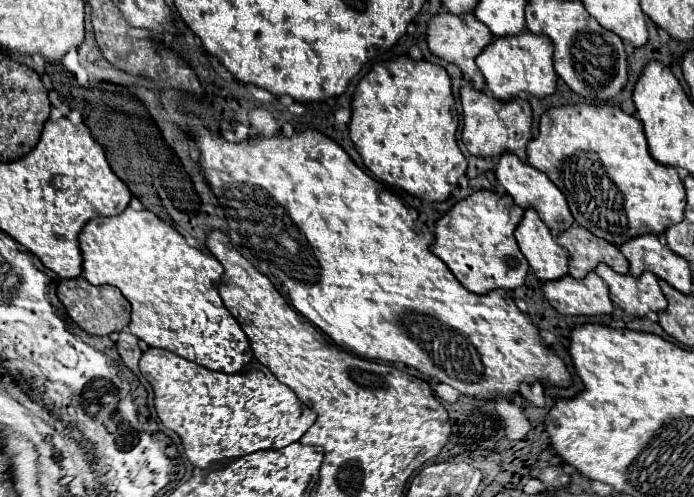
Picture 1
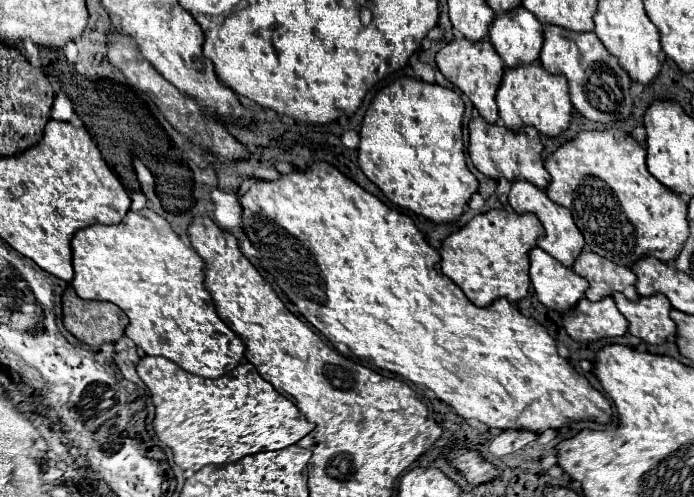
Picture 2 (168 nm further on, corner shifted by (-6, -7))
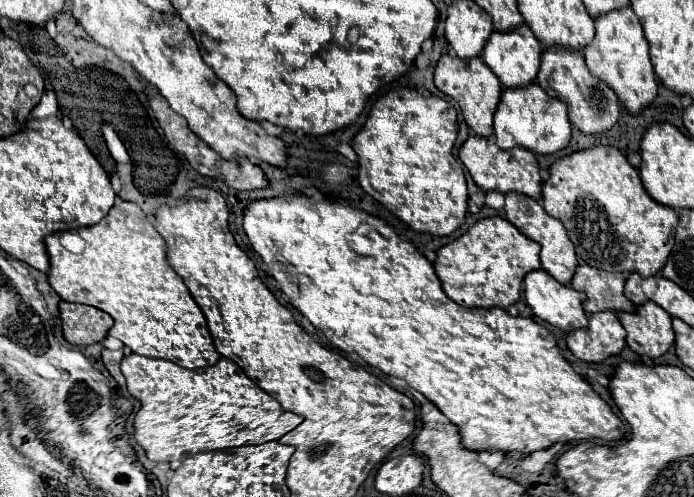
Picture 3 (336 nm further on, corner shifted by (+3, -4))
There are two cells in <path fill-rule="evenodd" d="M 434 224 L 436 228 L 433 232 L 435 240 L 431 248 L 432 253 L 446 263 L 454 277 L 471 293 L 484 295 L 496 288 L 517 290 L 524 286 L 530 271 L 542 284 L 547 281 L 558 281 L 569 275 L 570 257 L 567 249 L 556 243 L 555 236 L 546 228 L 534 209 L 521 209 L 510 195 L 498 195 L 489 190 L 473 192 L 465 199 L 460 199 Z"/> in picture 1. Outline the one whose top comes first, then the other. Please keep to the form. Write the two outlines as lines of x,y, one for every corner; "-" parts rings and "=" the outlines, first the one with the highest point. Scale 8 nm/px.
489,190
473,192
434,223
432,253
446,263
454,277
471,293
484,295
496,288
517,290
524,286
530,272
515,238
524,213
510,195
498,195
=
525,209
515,238
520,252
528,261
530,271
542,284
569,275
570,257
567,249
556,243
555,236
534,209

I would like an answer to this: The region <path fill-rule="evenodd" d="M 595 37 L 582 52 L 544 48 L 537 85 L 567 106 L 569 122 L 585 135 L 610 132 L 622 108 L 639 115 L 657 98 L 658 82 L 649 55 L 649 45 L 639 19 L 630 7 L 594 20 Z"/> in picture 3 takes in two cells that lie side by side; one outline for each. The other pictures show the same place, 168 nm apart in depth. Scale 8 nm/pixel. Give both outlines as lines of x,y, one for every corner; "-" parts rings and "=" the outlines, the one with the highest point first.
627,7
598,17
598,20
594,20
594,28
595,37
591,45
582,51
588,72
615,92
621,108
625,108
631,115
639,115
646,107
654,104
660,87
639,19
=
544,48
536,82
550,97
563,101
567,106
569,122
581,133
598,135
610,132
617,124
622,110
619,100
616,100
615,92
612,92
608,85
588,72
582,52

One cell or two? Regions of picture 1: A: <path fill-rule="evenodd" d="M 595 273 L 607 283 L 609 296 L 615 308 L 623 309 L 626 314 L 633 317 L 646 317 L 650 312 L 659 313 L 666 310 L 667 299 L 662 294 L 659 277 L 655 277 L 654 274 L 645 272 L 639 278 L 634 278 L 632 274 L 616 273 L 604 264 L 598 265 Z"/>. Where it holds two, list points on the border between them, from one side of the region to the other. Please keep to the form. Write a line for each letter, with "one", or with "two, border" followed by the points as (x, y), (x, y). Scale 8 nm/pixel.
A: one

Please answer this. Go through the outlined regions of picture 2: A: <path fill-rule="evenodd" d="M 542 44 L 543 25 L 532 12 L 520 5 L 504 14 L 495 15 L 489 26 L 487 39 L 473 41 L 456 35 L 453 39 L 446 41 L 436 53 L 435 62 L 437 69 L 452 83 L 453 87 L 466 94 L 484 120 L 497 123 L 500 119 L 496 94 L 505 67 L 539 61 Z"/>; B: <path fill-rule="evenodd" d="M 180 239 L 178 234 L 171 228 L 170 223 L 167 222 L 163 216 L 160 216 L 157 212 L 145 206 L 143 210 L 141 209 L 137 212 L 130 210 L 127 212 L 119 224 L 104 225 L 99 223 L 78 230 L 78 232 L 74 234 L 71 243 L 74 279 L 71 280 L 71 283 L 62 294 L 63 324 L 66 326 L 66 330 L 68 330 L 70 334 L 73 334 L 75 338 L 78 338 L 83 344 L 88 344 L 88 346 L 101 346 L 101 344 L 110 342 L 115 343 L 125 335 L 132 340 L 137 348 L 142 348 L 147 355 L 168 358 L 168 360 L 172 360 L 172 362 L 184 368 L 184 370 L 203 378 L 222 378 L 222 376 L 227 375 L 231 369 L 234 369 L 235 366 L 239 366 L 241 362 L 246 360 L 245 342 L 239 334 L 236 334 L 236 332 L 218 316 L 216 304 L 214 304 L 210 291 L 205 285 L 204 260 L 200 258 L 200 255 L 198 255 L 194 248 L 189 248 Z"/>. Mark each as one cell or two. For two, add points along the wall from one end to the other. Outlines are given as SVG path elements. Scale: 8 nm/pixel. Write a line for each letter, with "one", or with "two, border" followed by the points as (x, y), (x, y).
A: two, border (488, 38), (497, 52), (505, 66)
B: two, border (70, 283), (81, 297), (107, 300), (115, 303), (128, 319), (124, 329), (125, 334)

